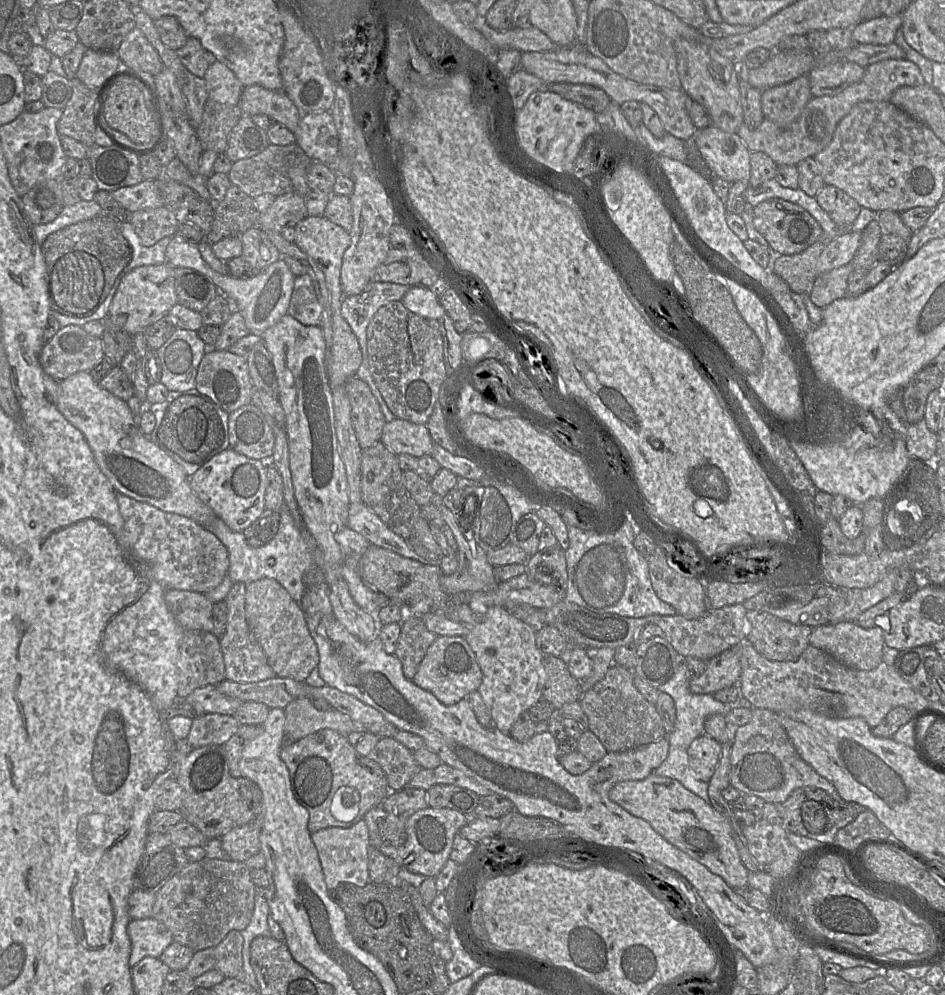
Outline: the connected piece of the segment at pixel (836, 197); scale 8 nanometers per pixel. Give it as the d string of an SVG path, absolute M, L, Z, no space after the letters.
M825 185L815 196L819 206L840 228L849 228L858 217L862 207L841 189Z

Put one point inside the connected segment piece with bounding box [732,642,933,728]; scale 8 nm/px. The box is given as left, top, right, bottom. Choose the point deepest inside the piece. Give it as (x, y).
(817, 681)

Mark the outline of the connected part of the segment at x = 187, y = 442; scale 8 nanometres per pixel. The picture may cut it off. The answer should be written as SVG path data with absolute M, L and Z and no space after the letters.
M184 394L167 404L167 401L153 403L150 411L155 417L155 426L148 438L154 443L163 444L183 460L200 464L224 440L224 428L212 401L200 396Z

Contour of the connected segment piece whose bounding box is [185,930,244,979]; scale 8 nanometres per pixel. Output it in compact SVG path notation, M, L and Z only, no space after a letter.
M231 930L215 947L194 952L185 970L193 979L210 970L220 971L225 977L236 978L244 972L242 949L241 933Z

